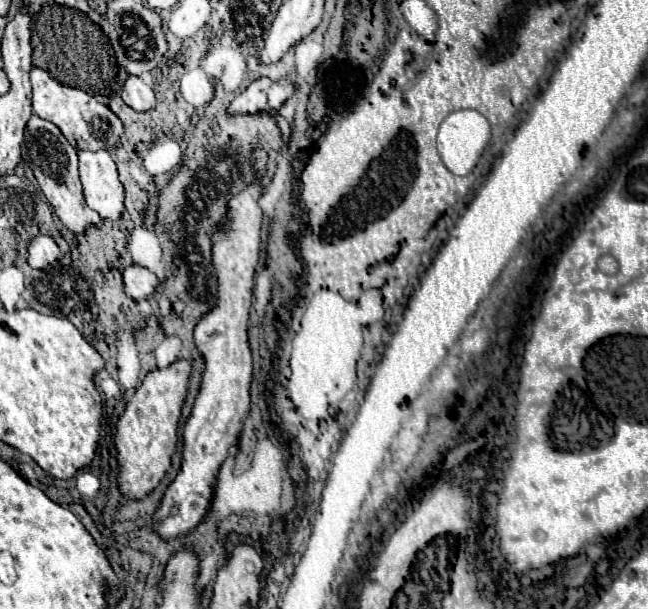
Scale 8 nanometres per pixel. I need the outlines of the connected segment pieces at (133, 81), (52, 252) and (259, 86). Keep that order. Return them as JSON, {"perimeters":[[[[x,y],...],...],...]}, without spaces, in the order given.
{"perimeters":[[[[127,77],[121,97],[135,111],[149,111],[157,103],[153,89],[141,77]]],[[[35,235],[27,245],[27,263],[33,269],[45,269],[49,263],[57,261],[61,251],[49,235]]],[[[261,77],[257,81],[253,81],[241,95],[237,95],[233,99],[233,103],[229,105],[229,111],[233,117],[237,117],[239,113],[257,113],[257,111],[265,111],[267,109],[267,89],[273,85],[271,79]]]]}

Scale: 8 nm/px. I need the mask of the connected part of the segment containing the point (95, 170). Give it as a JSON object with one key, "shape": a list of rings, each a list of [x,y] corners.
{"shape":[[[105,149],[99,151],[79,151],[79,175],[85,191],[85,201],[103,219],[119,219],[123,213],[123,185],[117,177],[117,167]]]}

